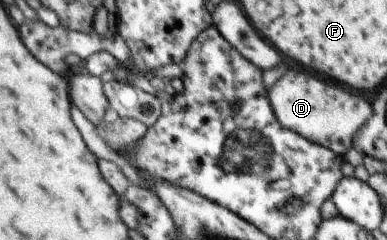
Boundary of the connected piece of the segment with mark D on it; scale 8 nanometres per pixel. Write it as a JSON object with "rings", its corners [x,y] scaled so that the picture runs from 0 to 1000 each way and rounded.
{"rings":[[[762,288],[724,321],[693,371],[693,400],[716,496],[724,496],[739,533],[765,546],[809,596],[853,617],[879,650],[912,613],[912,571],[959,479],[959,438],[933,396],[902,388],[881,363],[824,338],[788,296]]]}

